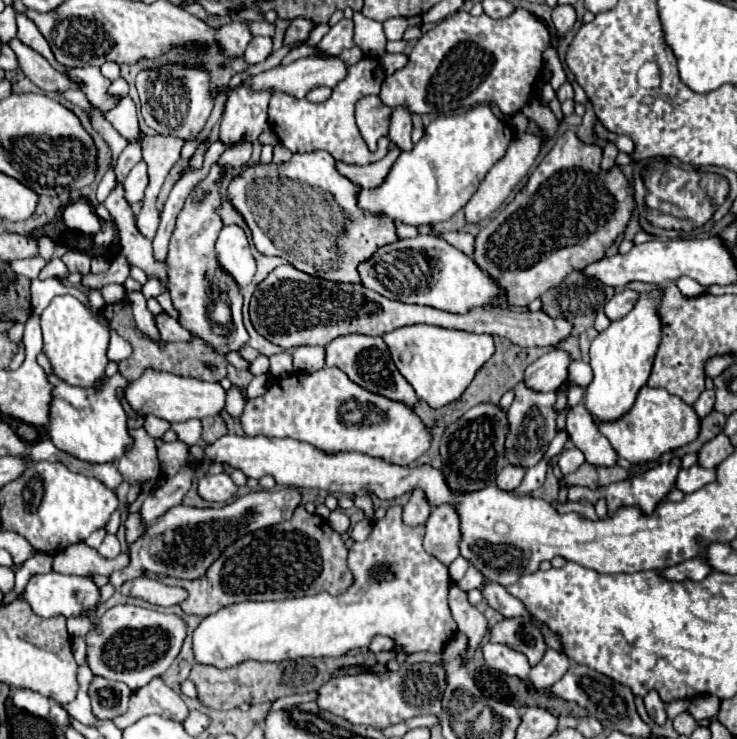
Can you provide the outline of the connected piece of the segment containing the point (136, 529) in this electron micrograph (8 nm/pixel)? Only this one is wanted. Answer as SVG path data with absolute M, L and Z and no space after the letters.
M129 513L125 521L125 535L127 535L127 545L131 547L141 535L145 535L145 527L141 525L141 515L139 513Z

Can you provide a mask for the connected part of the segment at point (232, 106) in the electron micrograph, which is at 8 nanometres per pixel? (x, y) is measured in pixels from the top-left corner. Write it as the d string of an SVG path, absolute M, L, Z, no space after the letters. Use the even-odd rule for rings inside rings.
M247 81L235 87L229 95L223 121L221 139L225 143L255 143L259 133L269 129L267 105L273 91L255 91Z

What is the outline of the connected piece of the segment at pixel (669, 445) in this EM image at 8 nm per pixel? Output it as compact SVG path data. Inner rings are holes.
M643 387L627 415L615 421L597 421L593 419L597 429L609 439L613 449L619 457L627 459L629 463L647 463L659 459L663 453L683 447L699 435L699 417L695 415L693 407L683 403L679 397L667 393L665 389Z

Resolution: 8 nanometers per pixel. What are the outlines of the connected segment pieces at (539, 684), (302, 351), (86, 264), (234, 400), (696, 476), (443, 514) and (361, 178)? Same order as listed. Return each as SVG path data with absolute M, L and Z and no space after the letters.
M547 649L545 651L545 657L541 659L541 663L537 663L531 669L529 679L531 679L531 683L537 689L547 689L547 687L553 687L565 675L567 669L569 669L567 655L565 653L559 653L559 651Z
M297 347L293 353L293 363L297 373L313 373L325 367L323 347Z
M67 251L63 255L63 263L69 267L69 271L81 273L81 275L87 275L91 269L91 257L79 251Z
M231 385L227 389L227 399L225 399L225 409L233 415L233 417L239 417L243 413L243 395L241 395L241 389L237 385Z
M693 465L689 469L681 469L675 481L675 487L681 489L683 493L693 493L701 489L703 485L711 483L715 479L715 469L705 469L699 465Z
M447 503L431 511L431 517L425 523L423 547L447 567L455 557L459 557L459 513L455 507Z
M391 147L391 151L377 163L371 163L371 165L351 165L351 163L343 163L343 161L337 161L335 167L337 171L347 177L351 183L355 183L357 187L377 187L381 185L381 181L387 177L391 165L395 163L395 159L399 157L399 147Z

